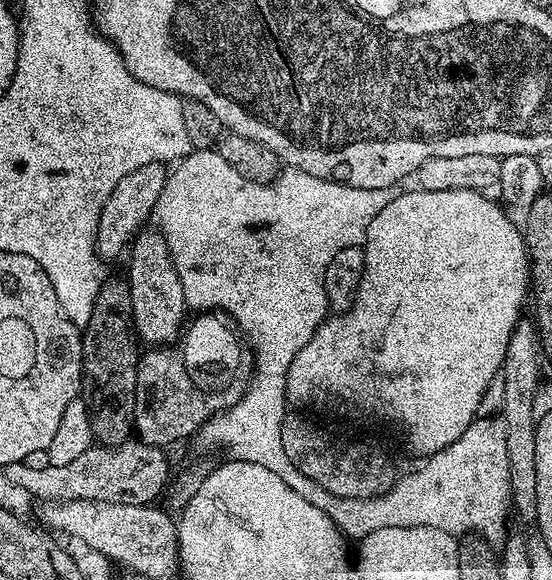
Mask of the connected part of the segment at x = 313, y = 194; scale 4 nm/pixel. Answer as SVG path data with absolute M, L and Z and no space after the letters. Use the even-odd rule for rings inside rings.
M200 150L195 154L189 155L186 160L186 164L188 164L188 168L178 168L182 166L176 166L171 169L168 173L168 181L164 183L164 189L162 190L162 194L158 198L158 202L156 203L156 211L154 213L154 224L155 227L158 228L161 224L180 224L180 228L176 228L176 240L172 240L172 245L169 246L169 250L172 251L172 261L174 262L174 266L178 270L178 278L182 278L182 286L184 287L184 303L187 305L189 309L197 308L195 311L200 314L212 314L212 313L220 313L225 317L231 318L234 321L235 327L239 329L241 333L246 337L248 335L247 343L250 345L252 349L252 354L254 357L254 371L252 373L252 380L248 383L248 388L244 392L244 397L238 403L234 405L232 408L225 408L224 411L220 412L216 416L211 416L207 422L203 426L201 426L198 433L198 440L201 440L202 443L205 444L208 448L221 448L222 451L228 452L227 454L233 460L245 460L246 462L254 462L258 466L266 466L266 470L271 470L274 474L278 474L278 478L282 478L282 482L286 482L286 486L290 486L294 489L297 494L302 494L302 498L306 498L306 502L310 502L314 506L318 506L318 510L322 510L328 515L332 521L336 523L336 527L340 529L341 532L344 533L345 537L354 538L353 541L359 542L363 540L366 534L374 534L374 530L386 530L387 528L393 528L394 526L402 526L403 528L409 528L410 526L430 526L434 530L446 530L447 532L451 532L453 536L460 538L465 534L475 534L479 539L488 541L489 544L496 546L501 543L509 535L510 530L508 530L508 512L511 513L513 511L512 506L512 487L510 486L510 458L507 457L506 452L506 426L504 425L503 419L499 415L488 416L488 417L479 417L470 422L470 426L466 426L466 430L462 434L462 438L458 438L458 442L450 442L450 446L446 446L442 450L438 450L433 456L427 457L423 461L424 464L421 466L417 472L408 472L404 477L397 479L395 483L388 489L387 492L381 492L378 496L371 496L368 500L351 500L350 498L346 498L345 496L335 496L334 494L330 494L326 490L322 490L322 486L318 486L316 482L310 482L310 478L306 478L306 474L302 474L302 470L298 470L298 466L294 466L294 462L290 462L290 457L286 455L286 450L282 450L282 422L284 421L286 415L286 405L280 400L281 392L280 388L282 386L286 386L286 374L290 370L290 362L294 362L294 358L298 354L298 350L302 350L302 346L306 346L306 342L310 342L310 338L314 338L314 334L318 330L318 326L323 324L325 320L328 319L330 315L330 309L328 307L328 299L326 298L326 286L324 285L324 279L326 278L326 266L330 266L330 258L334 258L334 254L338 254L338 250L346 250L347 248L358 248L361 247L364 243L364 239L366 238L366 230L370 226L370 222L374 222L374 217L378 215L378 210L382 210L382 206L386 206L390 203L391 200L396 197L398 194L397 189L395 187L391 188L379 188L378 190L362 190L361 188L355 188L354 186L346 186L345 184L339 184L338 182L334 182L333 180L327 180L326 178L314 178L314 174L306 174L302 170L298 170L297 168L285 167L283 171L281 171L280 175L276 177L276 179L272 180L268 184L259 184L258 182L250 182L246 178L241 178L240 182L234 186L234 188L230 188L230 186L220 186L220 172L218 172L218 160L222 159L222 154L219 150ZM184 224L272 224L272 232L276 232L276 240L272 240L272 244L260 244L260 248L188 248L188 236L184 236L184 232L188 232L188 228L184 228Z

